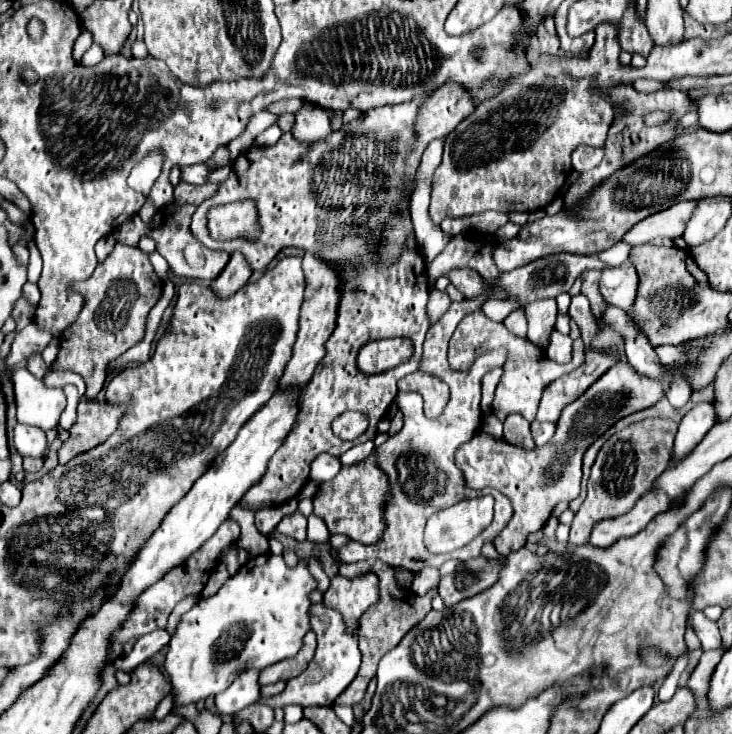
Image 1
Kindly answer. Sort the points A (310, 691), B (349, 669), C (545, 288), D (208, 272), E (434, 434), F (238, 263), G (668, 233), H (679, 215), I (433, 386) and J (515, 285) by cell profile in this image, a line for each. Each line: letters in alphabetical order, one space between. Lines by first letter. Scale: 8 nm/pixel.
A B
C J
D
E
F
G H
I

